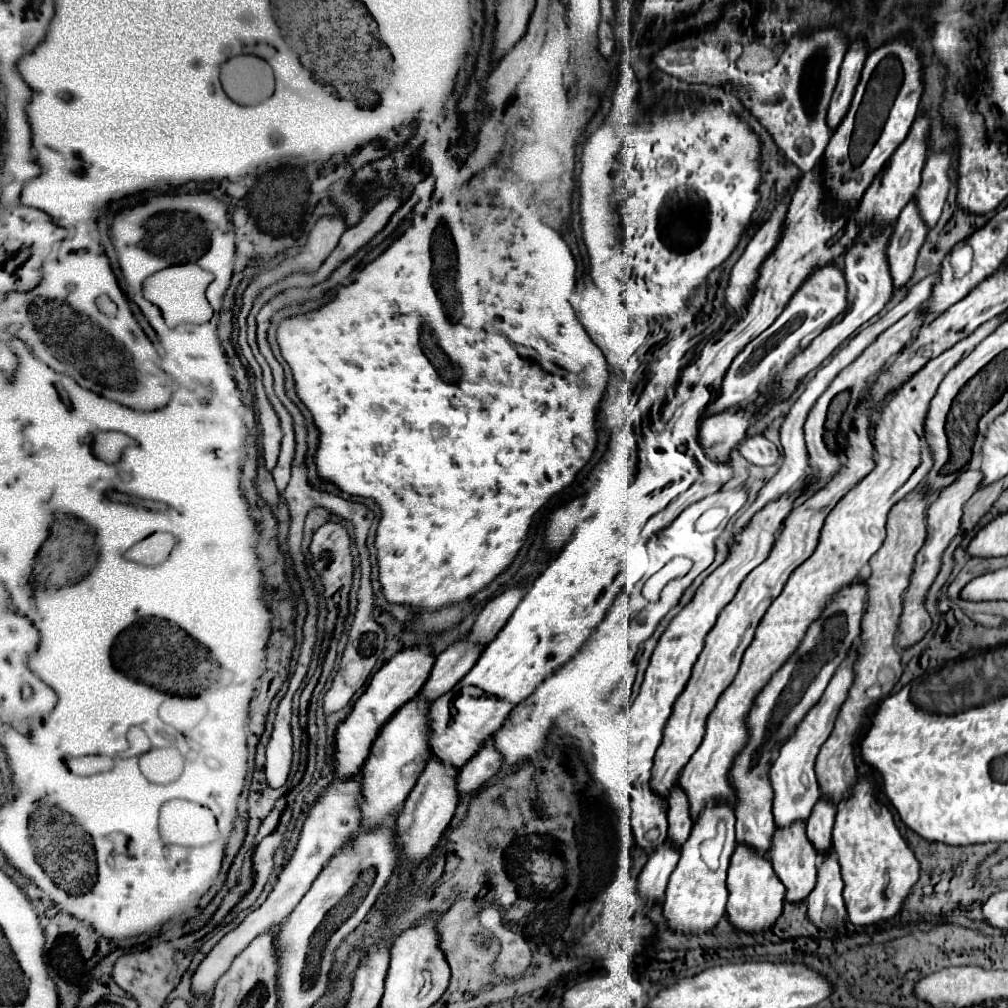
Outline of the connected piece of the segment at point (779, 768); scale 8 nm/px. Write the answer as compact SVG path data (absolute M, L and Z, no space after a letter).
M855 645L847 657L847 669L839 669L833 675L829 689L825 691L825 695L821 697L817 707L813 707L813 711L809 711L809 715L805 715L805 719L797 725L795 733L779 749L779 757L775 759L771 771L769 771L769 779L771 779L773 791L775 791L773 815L775 815L777 827L787 827L795 819L807 819L813 803L817 803L817 799L819 799L819 783L817 783L817 775L813 773L813 767L815 767L815 759L821 751L821 745L833 731L841 703L847 699L847 691L853 683L853 671L851 671L853 661L855 661Z

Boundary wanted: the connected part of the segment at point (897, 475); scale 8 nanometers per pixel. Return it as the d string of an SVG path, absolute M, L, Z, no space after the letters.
M1003 315L983 323L981 327L977 327L977 331L959 341L955 347L927 361L879 409L873 425L873 447L877 467L869 477L865 477L857 487L853 487L853 491L849 491L849 495L845 495L845 499L841 499L841 503L837 503L837 507L829 513L817 549L807 561L803 561L791 573L781 595L771 603L771 607L763 615L755 631L755 637L741 659L735 679L721 693L715 709L709 713L705 725L705 739L701 741L699 749L693 753L693 759L689 759L681 773L679 781L681 785L685 785L685 791L689 795L693 817L697 815L701 805L705 805L707 799L725 797L729 799L731 805L735 803L735 795L733 789L729 787L727 773L731 769L733 757L747 743L747 727L743 723L745 713L749 711L757 693L769 681L771 673L777 667L781 667L781 663L785 663L785 659L797 649L797 643L803 639L809 623L813 623L813 619L821 615L821 609L825 607L829 597L843 585L849 585L859 575L863 565L871 559L871 555L877 553L877 549L885 541L887 535L885 525L893 505L899 503L911 491L915 491L919 483L923 483L929 471L929 463L933 461L929 459L929 451L925 451L923 437L923 421L929 409L929 401L933 399L945 373L951 367L955 367L965 355L969 355L987 335L991 335L999 321L1003 321Z

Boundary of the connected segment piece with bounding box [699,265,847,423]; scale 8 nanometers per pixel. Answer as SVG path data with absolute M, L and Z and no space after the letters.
M829 265L813 271L813 275L805 279L805 283L795 291L793 299L789 299L789 307L785 307L785 311L777 317L777 323L773 323L761 335L757 335L757 339L753 339L753 343L749 343L737 355L737 359L733 359L729 371L725 373L719 385L717 397L703 409L699 423L703 423L707 417L729 411L737 407L739 403L749 403L753 395L757 395L765 383L769 383L769 379L781 373L783 367L797 353L801 353L825 327L829 327L829 323L845 309L845 305L847 305L847 299L845 299L843 271Z

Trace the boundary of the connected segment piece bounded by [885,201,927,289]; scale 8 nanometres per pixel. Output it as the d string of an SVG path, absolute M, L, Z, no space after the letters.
M911 201L897 217L897 223L893 225L893 233L885 249L889 273L895 289L901 289L911 279L917 251L921 249L925 235L927 235L927 227L925 223L921 223L921 217L917 215L917 207Z

